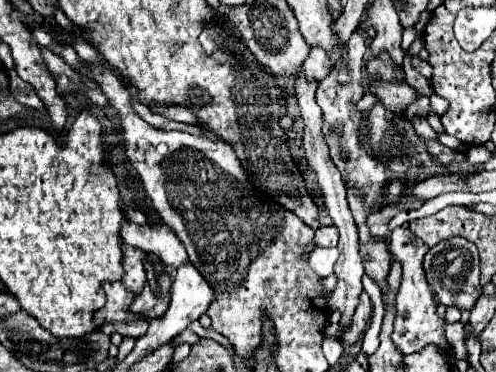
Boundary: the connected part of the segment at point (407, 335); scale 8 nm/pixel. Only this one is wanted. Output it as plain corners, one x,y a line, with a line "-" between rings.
393,229
389,237
389,251
393,259
397,259
403,267
403,279
397,293
397,315
395,315
395,331
391,335
393,343
401,349
403,355
417,353
429,343
437,343
441,347
449,347
445,335
443,335
443,321
435,313
435,297
429,289
423,273
423,257
427,253
427,245
415,237
409,229

